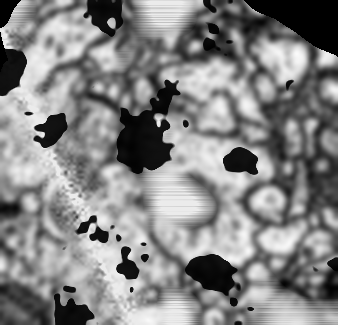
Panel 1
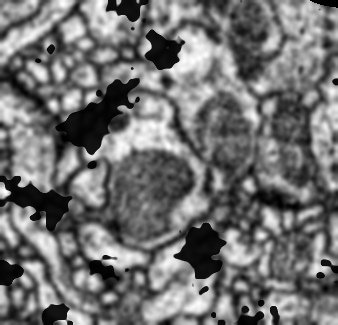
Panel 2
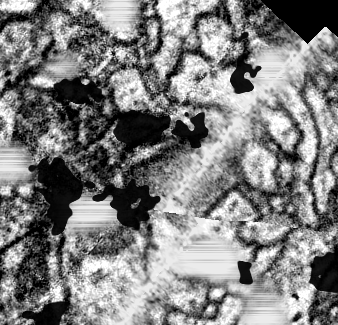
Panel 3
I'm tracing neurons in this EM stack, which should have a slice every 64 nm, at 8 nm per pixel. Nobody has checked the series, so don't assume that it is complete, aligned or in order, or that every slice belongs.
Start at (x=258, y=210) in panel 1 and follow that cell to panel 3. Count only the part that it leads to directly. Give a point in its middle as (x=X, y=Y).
(x=233, y=213)

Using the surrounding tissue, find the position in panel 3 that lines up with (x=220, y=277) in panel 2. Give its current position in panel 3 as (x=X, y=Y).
(x=158, y=80)

